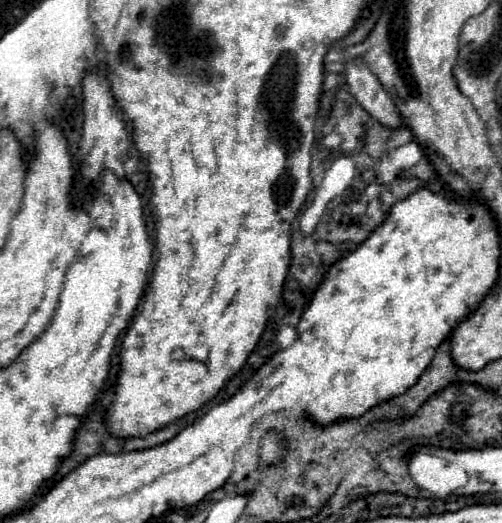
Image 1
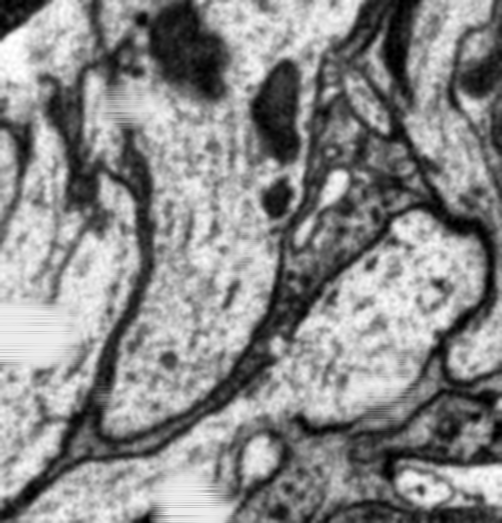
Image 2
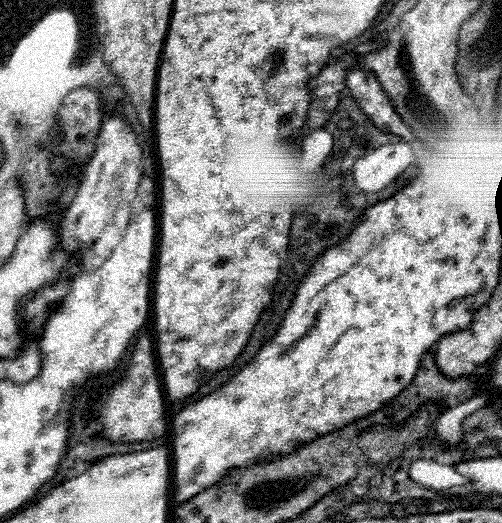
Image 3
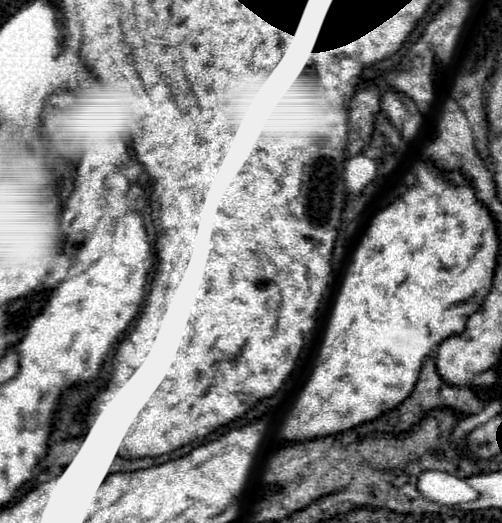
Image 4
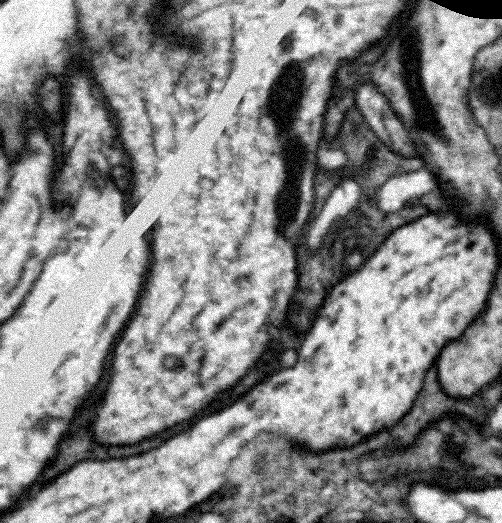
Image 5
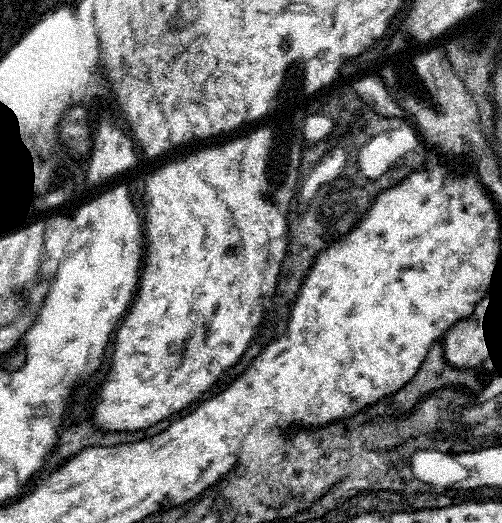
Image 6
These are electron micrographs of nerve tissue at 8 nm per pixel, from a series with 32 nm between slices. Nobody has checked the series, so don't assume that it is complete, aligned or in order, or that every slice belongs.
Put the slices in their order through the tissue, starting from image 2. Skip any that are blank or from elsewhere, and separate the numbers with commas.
2, 1, 5, 6, 4, 3

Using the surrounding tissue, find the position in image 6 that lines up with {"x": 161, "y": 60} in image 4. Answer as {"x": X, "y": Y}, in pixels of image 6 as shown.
{"x": 170, "y": 69}

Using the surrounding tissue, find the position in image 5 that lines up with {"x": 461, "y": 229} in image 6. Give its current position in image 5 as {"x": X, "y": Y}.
{"x": 462, "y": 262}

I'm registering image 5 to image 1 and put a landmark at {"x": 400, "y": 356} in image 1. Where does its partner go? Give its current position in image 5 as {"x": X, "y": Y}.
{"x": 394, "y": 380}

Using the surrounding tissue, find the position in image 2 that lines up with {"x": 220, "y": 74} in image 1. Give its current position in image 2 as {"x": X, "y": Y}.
{"x": 219, "y": 82}

